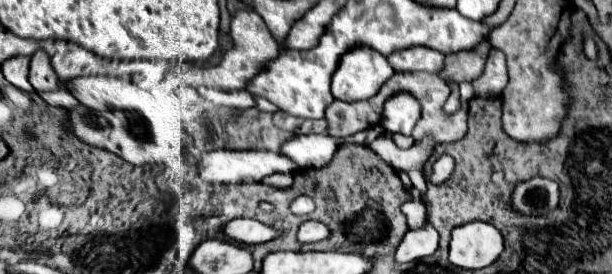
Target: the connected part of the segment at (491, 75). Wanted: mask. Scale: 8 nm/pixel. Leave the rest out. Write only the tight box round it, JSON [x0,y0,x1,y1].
[472,50,507,97]

